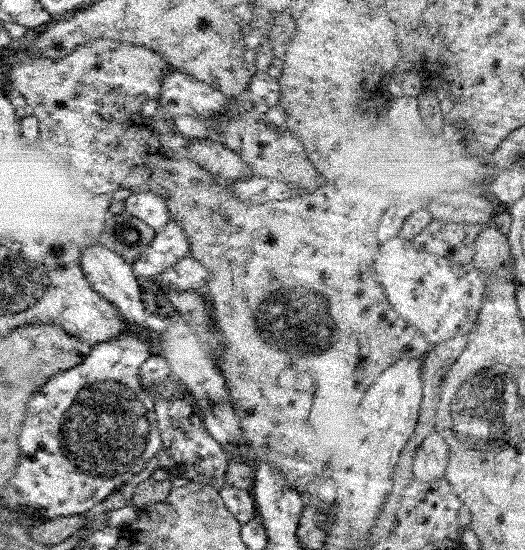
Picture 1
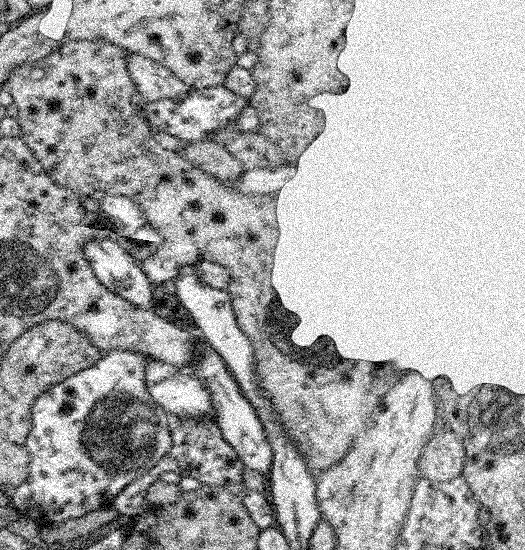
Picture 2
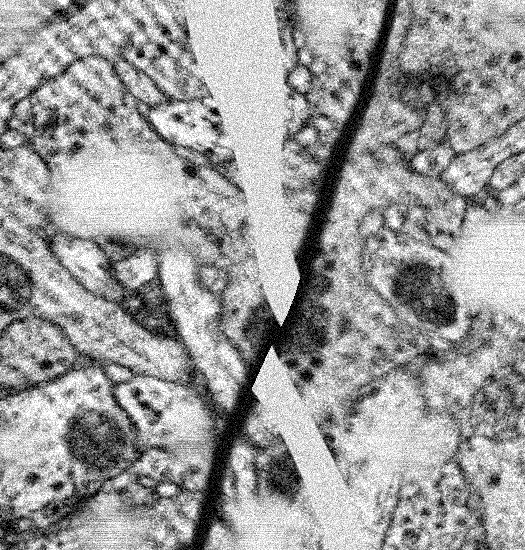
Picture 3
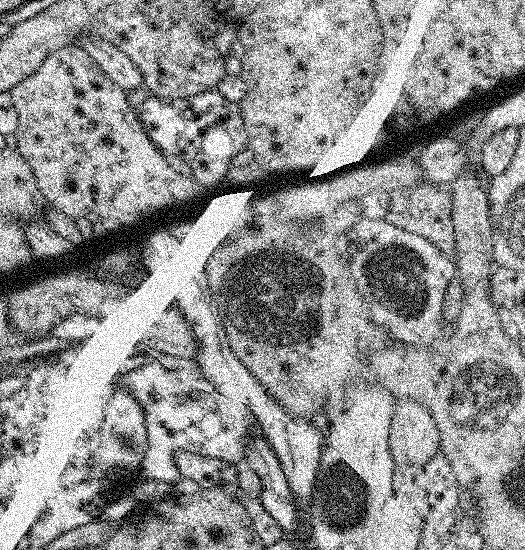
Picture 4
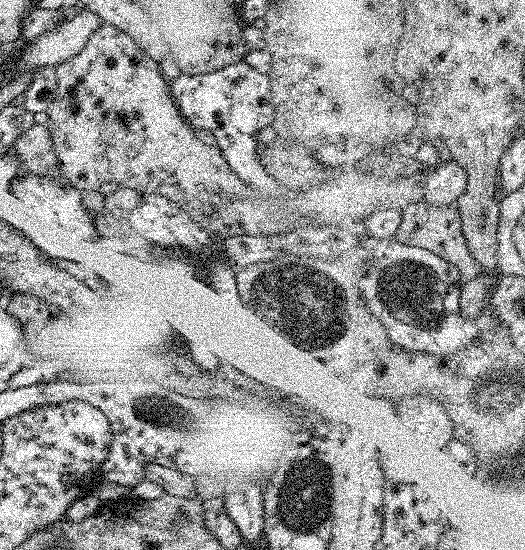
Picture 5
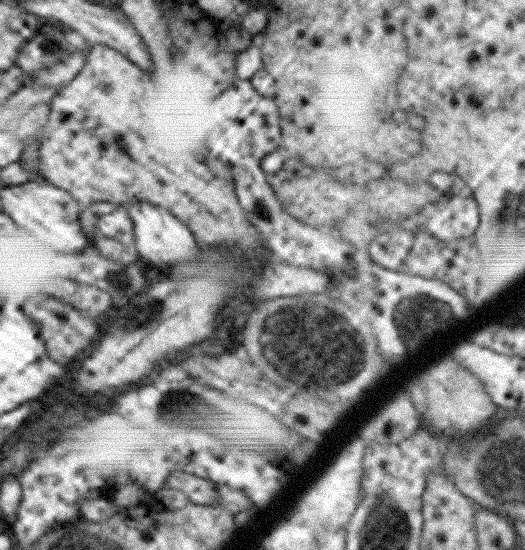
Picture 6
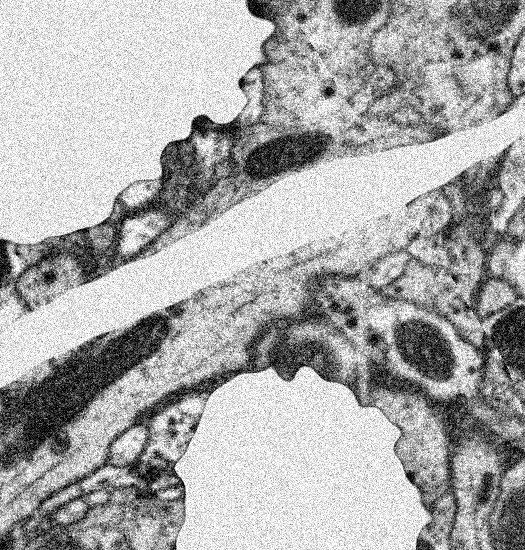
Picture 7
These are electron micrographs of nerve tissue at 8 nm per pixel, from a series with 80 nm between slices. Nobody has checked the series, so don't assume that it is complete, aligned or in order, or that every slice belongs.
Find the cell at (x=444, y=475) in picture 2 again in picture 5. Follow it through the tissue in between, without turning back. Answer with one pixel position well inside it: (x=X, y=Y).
(x=425, y=428)

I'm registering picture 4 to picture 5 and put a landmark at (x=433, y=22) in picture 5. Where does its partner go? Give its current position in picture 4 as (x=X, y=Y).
(x=423, y=54)

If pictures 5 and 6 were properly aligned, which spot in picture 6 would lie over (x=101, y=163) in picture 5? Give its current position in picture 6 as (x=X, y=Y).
(x=100, y=184)

